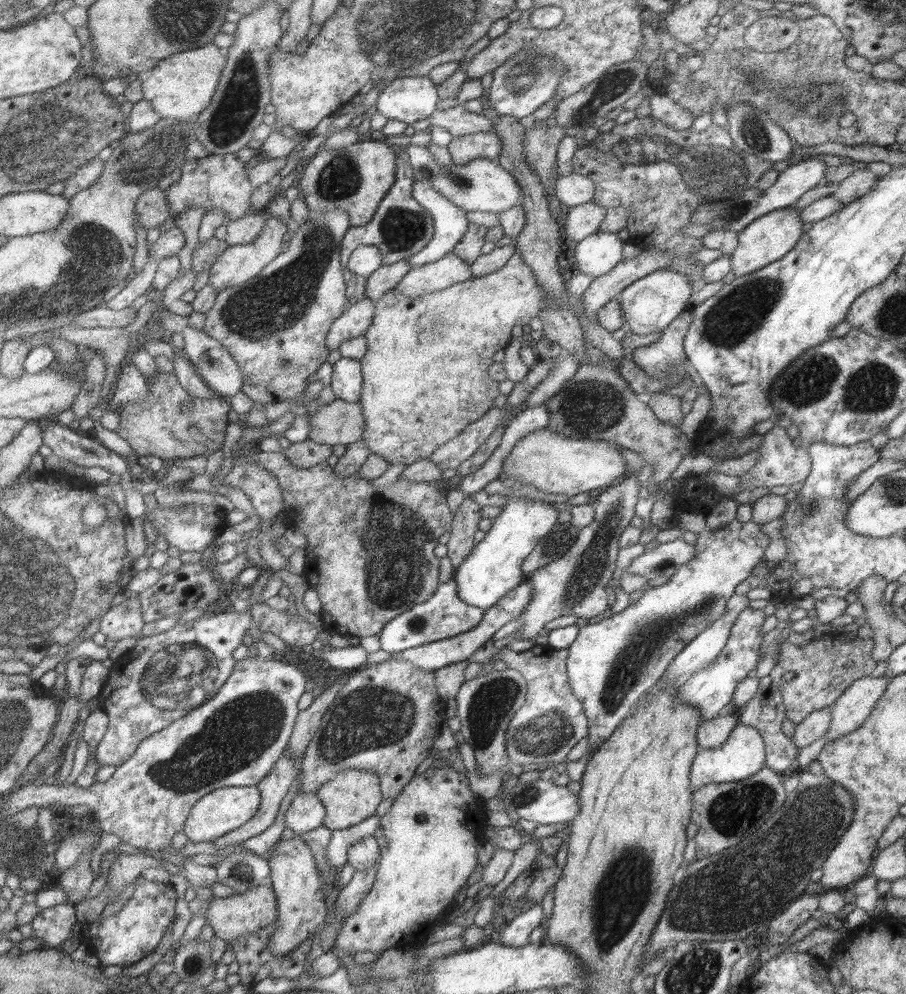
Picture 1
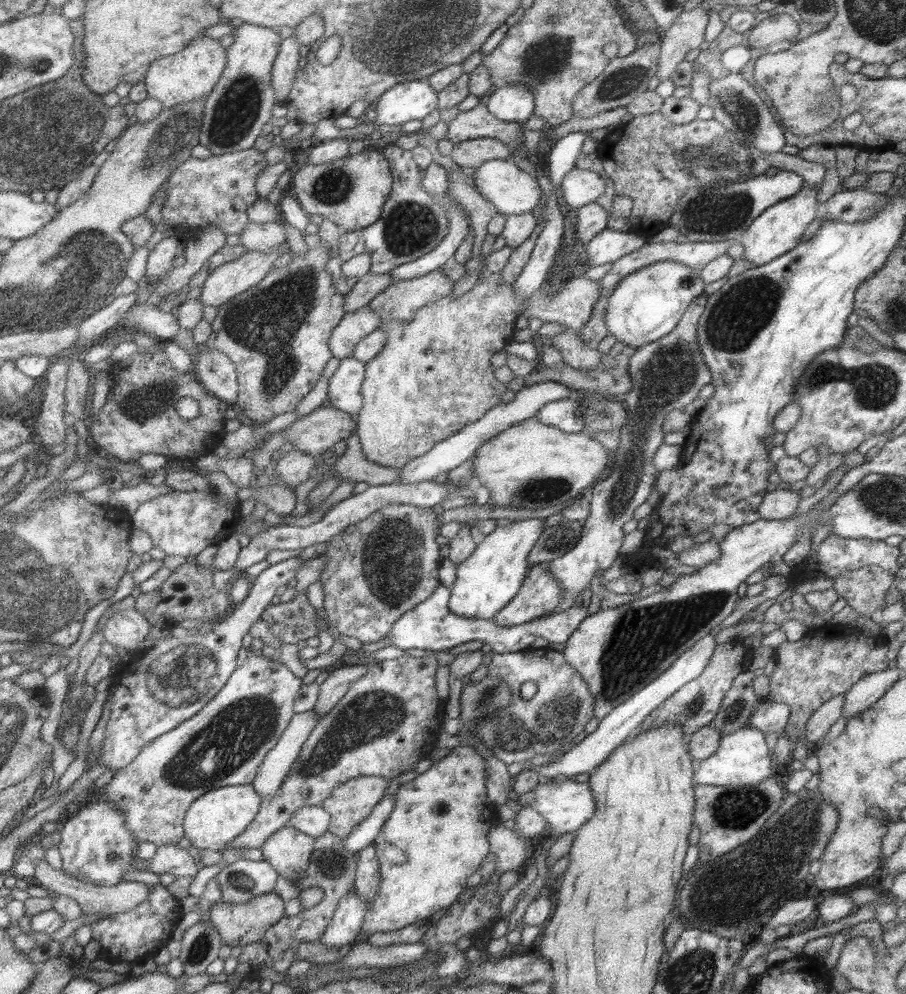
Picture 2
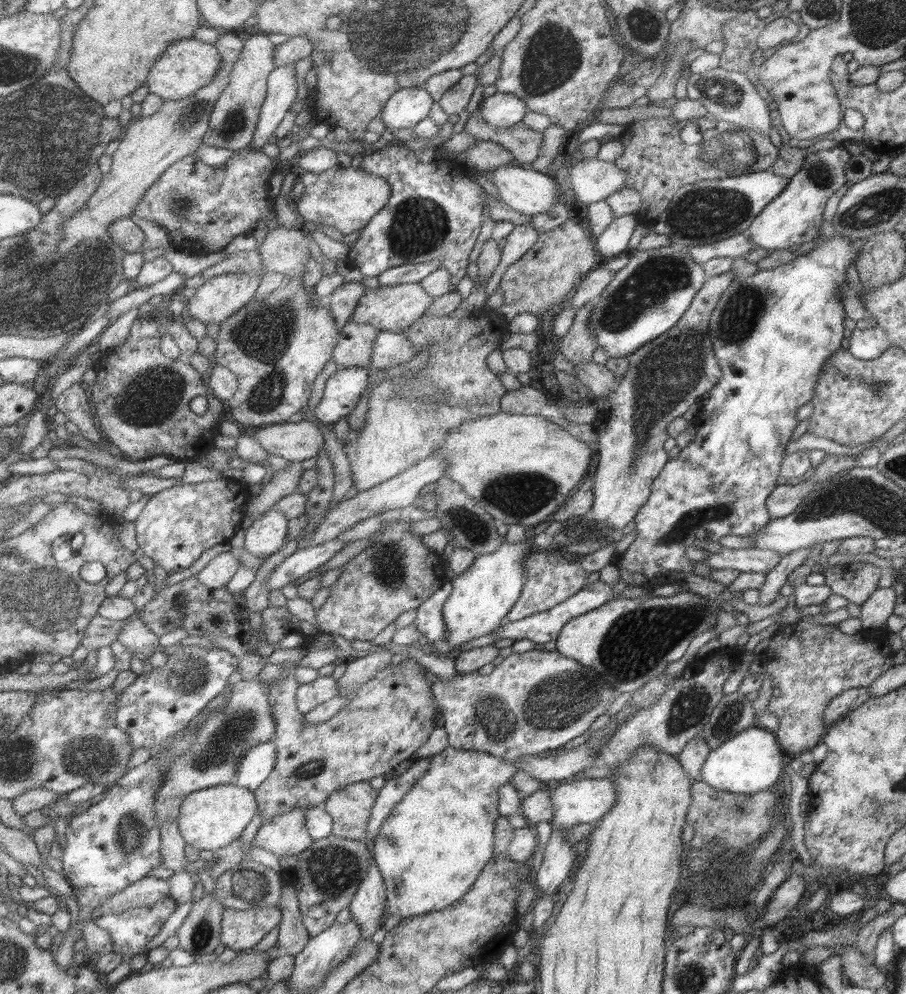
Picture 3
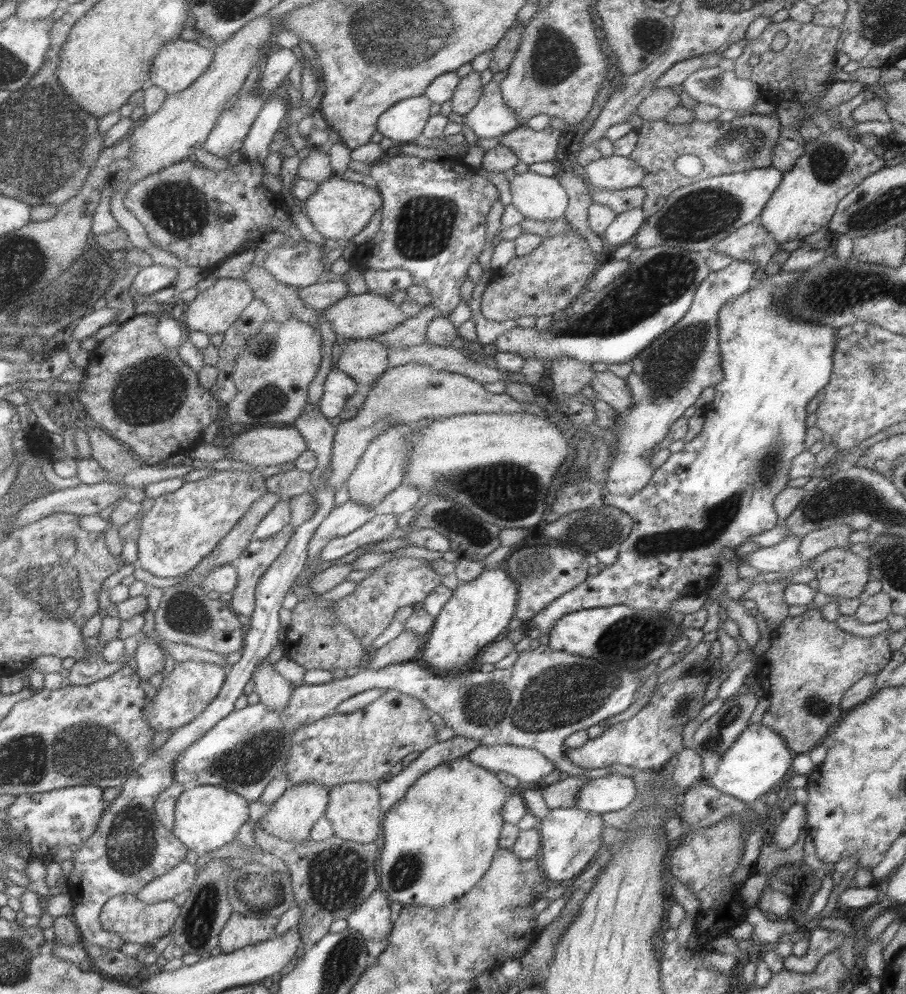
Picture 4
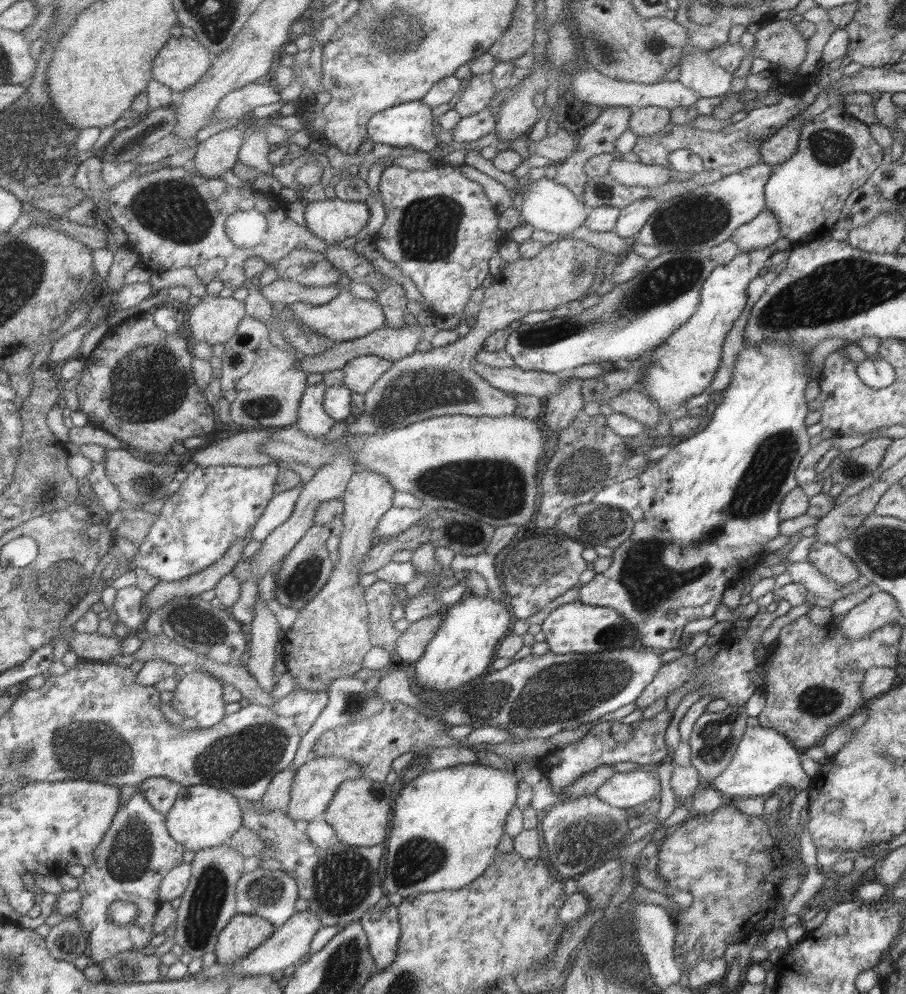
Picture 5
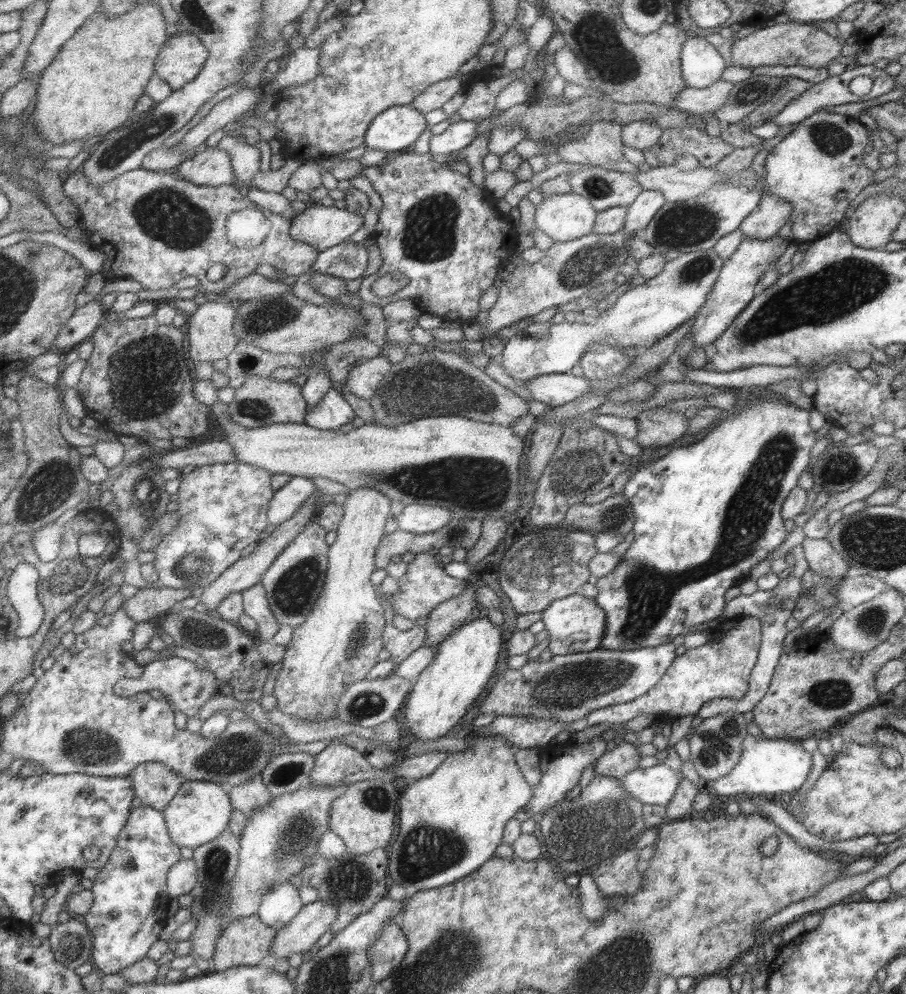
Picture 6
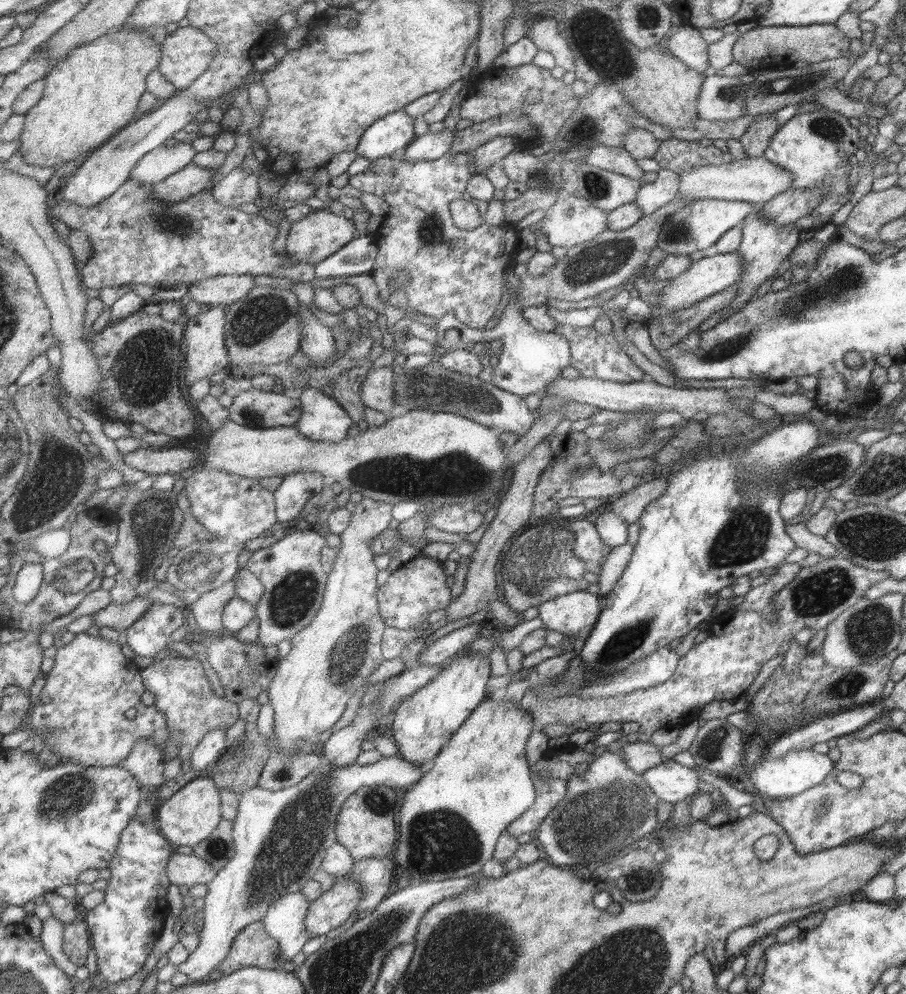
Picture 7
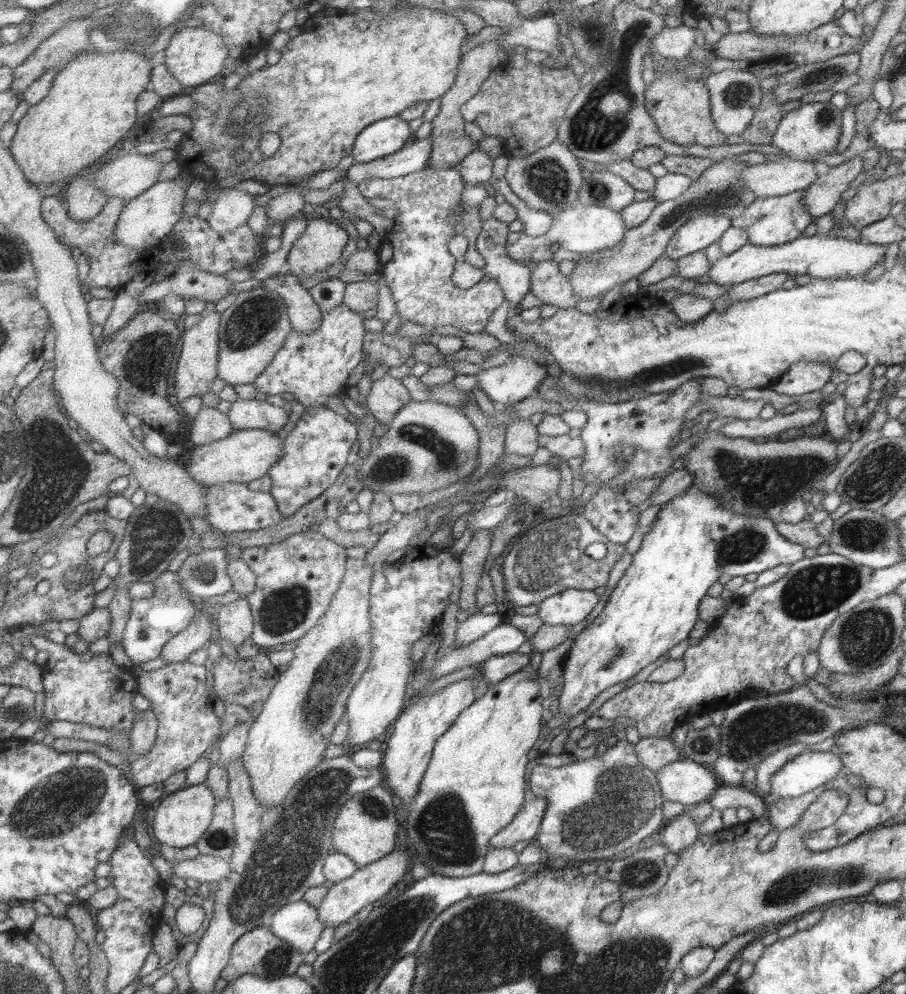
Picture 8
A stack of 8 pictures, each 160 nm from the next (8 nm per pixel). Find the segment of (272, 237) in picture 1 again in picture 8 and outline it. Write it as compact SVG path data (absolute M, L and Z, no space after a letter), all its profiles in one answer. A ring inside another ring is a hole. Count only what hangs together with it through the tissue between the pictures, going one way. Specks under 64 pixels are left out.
M214 310L201 317L197 323L181 333L180 353L174 377L175 390L173 390L173 395L177 399L175 402L176 405L189 397L197 396L201 398L210 391L209 387L217 374L219 321L220 314Z

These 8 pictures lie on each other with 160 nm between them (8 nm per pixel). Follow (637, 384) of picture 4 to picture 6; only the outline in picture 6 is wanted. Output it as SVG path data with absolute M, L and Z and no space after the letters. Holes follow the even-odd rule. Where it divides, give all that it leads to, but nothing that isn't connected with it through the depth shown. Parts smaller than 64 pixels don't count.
M777 234L765 240L758 238L743 237L737 245L735 252L724 259L721 270L717 275L715 284L711 287L711 292L707 295L707 300L695 314L693 326L686 334L691 341L692 347L705 346L712 343L724 328L747 306L747 303L756 295L757 280L759 276L768 270L771 262L776 262L777 258L785 252L785 248L792 243L790 238L780 238Z

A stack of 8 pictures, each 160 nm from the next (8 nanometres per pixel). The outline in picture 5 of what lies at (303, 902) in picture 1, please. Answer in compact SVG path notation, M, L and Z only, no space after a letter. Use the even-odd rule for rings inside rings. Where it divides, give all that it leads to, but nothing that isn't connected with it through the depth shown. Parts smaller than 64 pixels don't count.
M313 757L299 766L294 773L290 799L285 812L295 823L304 825L322 817L325 807L344 780L362 777L362 766L343 757Z

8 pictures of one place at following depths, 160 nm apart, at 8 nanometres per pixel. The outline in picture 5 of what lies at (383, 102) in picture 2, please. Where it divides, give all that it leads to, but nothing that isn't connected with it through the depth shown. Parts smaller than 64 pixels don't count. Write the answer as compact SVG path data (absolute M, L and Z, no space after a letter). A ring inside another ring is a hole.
M421 99L396 104L385 110L375 112L366 124L368 139L375 144L389 144L403 148L413 146L417 151L429 153L431 156L439 155L441 144L438 138L432 133L434 117L431 109Z

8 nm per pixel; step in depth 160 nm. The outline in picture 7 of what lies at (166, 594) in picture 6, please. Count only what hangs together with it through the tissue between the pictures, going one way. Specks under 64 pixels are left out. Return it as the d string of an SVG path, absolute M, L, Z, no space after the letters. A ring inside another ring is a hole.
M136 595L127 604L113 604L110 602L91 615L92 624L95 624L98 628L107 626L107 628L112 628L117 632L123 632L141 616L144 610L147 610L147 607L150 607L151 603L153 602L141 595Z

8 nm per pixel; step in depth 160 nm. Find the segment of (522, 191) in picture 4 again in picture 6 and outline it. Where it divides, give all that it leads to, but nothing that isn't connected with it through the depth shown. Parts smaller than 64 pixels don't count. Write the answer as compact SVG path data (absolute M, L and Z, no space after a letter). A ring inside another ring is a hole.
M572 193L543 199L534 210L534 228L554 243L573 240L589 234L597 211L583 196Z

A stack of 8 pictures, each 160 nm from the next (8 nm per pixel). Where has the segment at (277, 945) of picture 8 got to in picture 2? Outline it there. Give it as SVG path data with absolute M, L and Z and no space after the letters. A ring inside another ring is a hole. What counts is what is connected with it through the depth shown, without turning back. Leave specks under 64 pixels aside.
M275 892L257 896L245 904L213 904L209 909L209 924L215 928L222 945L233 948L254 944L261 940L265 932L284 916L284 903Z

